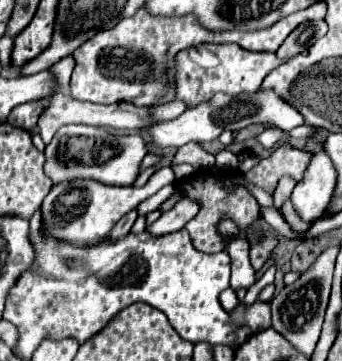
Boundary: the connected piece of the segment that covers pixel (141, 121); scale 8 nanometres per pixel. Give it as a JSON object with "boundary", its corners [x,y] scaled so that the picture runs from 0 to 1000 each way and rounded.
{"boundary":[[[164,249],[146,271],[140,271],[140,299],[129,299],[129,310],[117,316],[111,332],[111,355],[117,355],[117,377],[129,388],[129,399],[140,399],[158,371],[187,349],[187,343],[251,343],[287,352],[327,355],[380,355],[380,360],[415,360],[427,355],[439,338],[433,327],[433,305],[427,299],[404,299],[392,288],[275,288],[269,283],[222,277],[211,266],[181,260],[175,249]]]}

